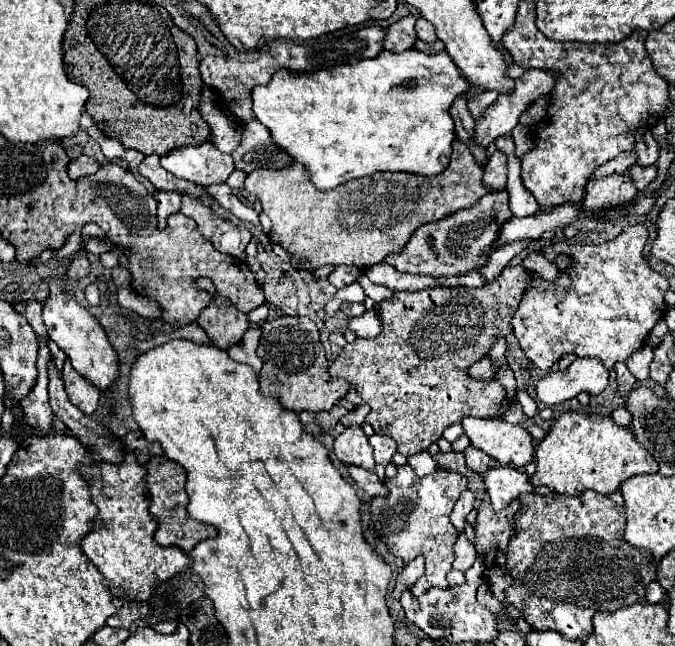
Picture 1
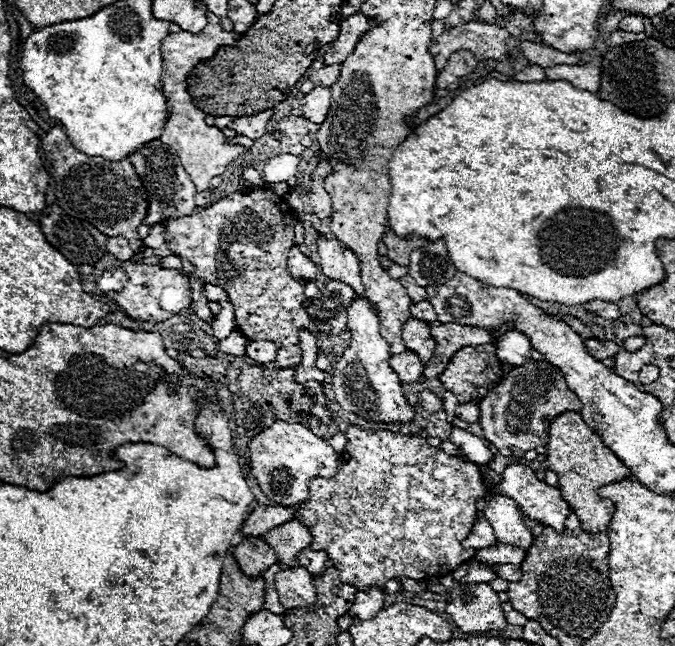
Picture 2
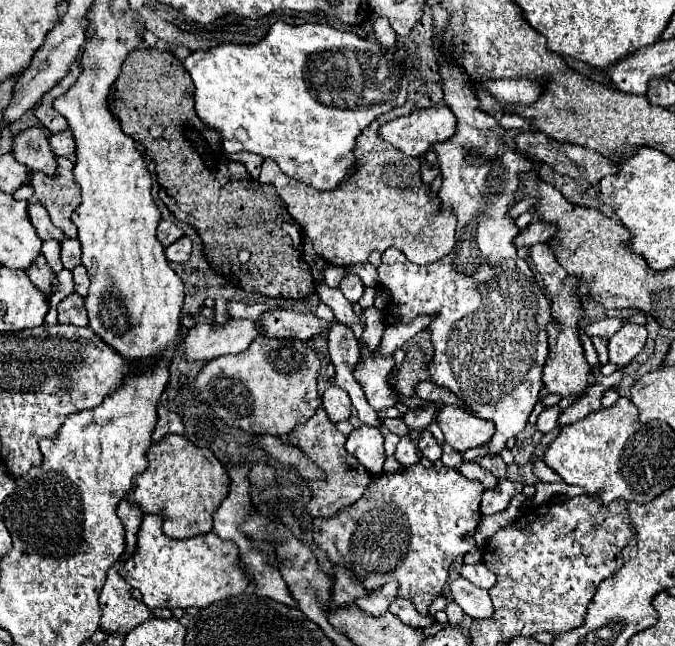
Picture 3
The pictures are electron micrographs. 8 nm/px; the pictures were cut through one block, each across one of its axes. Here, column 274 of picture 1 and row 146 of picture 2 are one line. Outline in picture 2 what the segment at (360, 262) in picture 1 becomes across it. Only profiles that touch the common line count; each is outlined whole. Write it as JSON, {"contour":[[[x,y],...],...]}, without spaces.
{"contour":[[[208,12],[208,24],[200,34],[190,34],[190,32],[178,32],[178,34],[168,34],[166,40],[162,42],[162,58],[166,60],[166,76],[162,76],[162,82],[166,84],[166,96],[170,96],[170,106],[172,106],[172,116],[168,120],[166,132],[160,136],[164,144],[174,148],[182,160],[182,166],[194,180],[194,186],[198,192],[210,190],[210,180],[226,170],[230,162],[234,162],[240,156],[248,154],[248,148],[236,146],[236,144],[226,144],[226,136],[220,132],[216,126],[208,126],[204,122],[204,112],[196,106],[188,92],[188,78],[194,70],[194,66],[202,60],[210,60],[220,46],[234,46],[236,36],[230,32],[224,32],[220,28],[220,18]]]}

